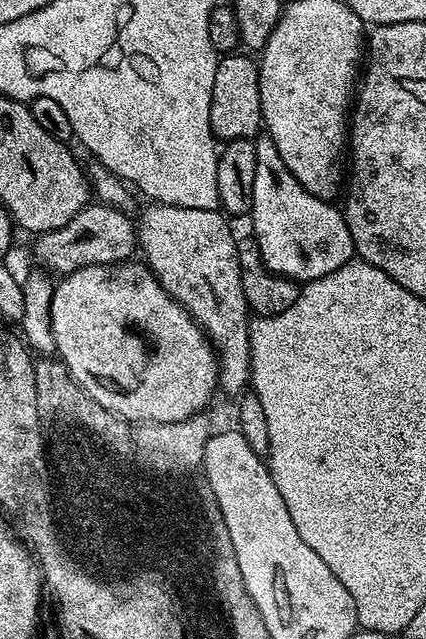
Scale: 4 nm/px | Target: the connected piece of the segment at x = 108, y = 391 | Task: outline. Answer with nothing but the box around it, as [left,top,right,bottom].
[52,261,218,425]

